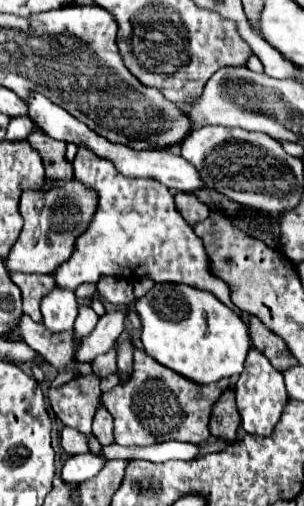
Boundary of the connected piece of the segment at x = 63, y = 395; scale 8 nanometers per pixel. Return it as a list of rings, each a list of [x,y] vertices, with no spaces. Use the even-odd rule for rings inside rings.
[[[86,376],[86,378],[80,378],[78,382],[70,380],[58,388],[50,388],[48,392],[54,414],[62,420],[64,426],[76,428],[86,436],[88,450],[92,454],[100,454],[100,448],[102,448],[90,428],[90,422],[98,404],[98,396],[100,396],[96,382],[98,382],[96,376]]]

